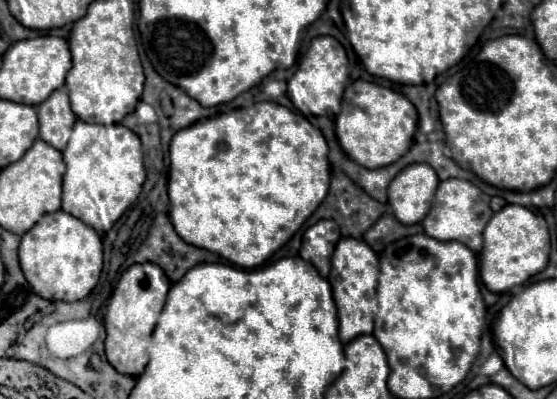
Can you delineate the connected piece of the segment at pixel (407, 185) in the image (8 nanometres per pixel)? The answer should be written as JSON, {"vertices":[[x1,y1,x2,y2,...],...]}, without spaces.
{"vertices":[[430,164,406,166,388,186,388,204,402,224,418,224,428,214,438,174]]}

